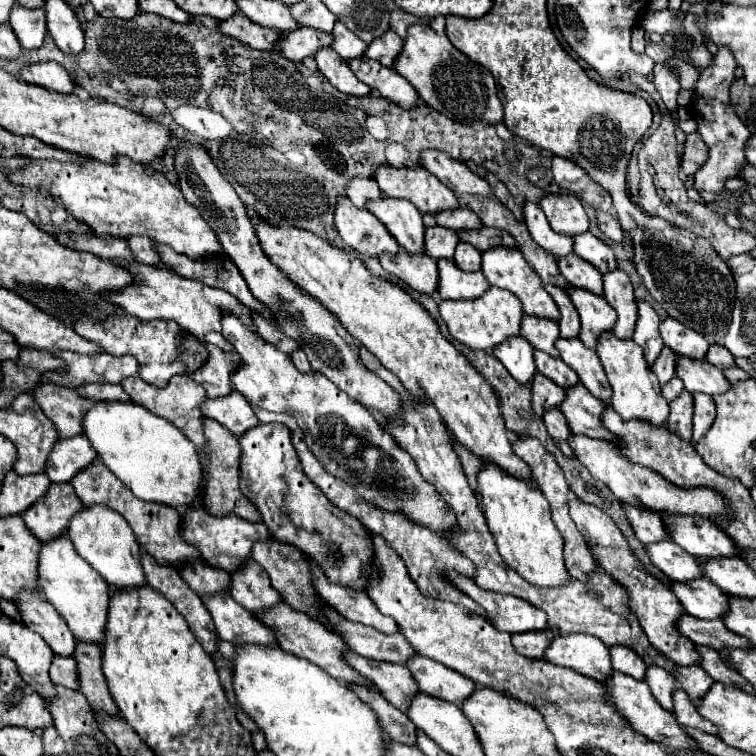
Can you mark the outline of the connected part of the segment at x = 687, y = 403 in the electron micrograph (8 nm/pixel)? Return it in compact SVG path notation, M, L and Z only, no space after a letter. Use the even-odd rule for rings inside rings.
M682 392L672 404L670 404L670 416L666 422L666 428L674 434L678 434L682 440L692 442L692 394Z

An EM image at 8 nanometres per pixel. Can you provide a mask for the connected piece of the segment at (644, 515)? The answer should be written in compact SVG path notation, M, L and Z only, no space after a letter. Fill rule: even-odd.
M622 504L624 514L642 544L654 544L658 540L668 540L668 532L662 524L660 512L650 512L648 508L634 508L632 504Z

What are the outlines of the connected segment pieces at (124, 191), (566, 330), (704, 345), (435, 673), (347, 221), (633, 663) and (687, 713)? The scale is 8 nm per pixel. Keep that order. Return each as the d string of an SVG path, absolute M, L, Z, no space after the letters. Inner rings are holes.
M82 156L82 162L30 158L26 168L10 172L10 180L26 188L46 188L64 210L98 234L112 234L118 238L148 236L190 258L220 252L214 230L210 230L200 212L182 198L180 188L168 182L162 172L138 164L128 156L118 156L114 164L102 164L90 156Z
M544 284L544 290L554 298L554 302L560 308L560 336L564 338L576 338L580 332L580 316L566 294L564 288L558 288L554 284Z
M666 318L660 324L660 334L666 346L670 346L676 354L690 356L690 358L704 358L708 352L708 342L704 336L698 336L698 332L686 328L682 322L674 318Z
M412 656L410 660L406 660L406 668L414 676L420 692L446 700L446 702L452 702L452 704L460 704L476 690L476 684L470 684L470 680L466 680L466 676L462 676L430 658Z
M344 196L336 200L334 226L344 244L362 256L378 256L382 252L396 254L400 250L394 236L386 232L386 226L374 214L370 214L366 208L356 208Z
M614 646L610 648L610 658L612 658L612 668L616 672L628 674L636 680L644 680L644 672L646 672L646 664L642 662L642 658L638 654L634 654L630 648L622 648L622 646Z
M680 688L674 690L674 712L672 714L678 720L678 724L682 724L682 726L692 726L692 728L698 728L698 730L708 732L708 734L718 732L718 728L714 728L712 722L708 722L706 718L702 718L698 714L696 706L690 702L686 692L682 692Z

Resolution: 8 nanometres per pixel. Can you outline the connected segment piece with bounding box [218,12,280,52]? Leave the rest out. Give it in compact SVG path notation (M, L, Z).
M238 12L238 16L234 16L234 20L222 20L220 32L226 36L232 36L236 40L240 40L242 44L256 48L256 50L274 50L274 42L280 38L278 30L270 30L270 28L262 28L260 24L254 24L250 20L246 20L246 16L242 16L242 12Z

